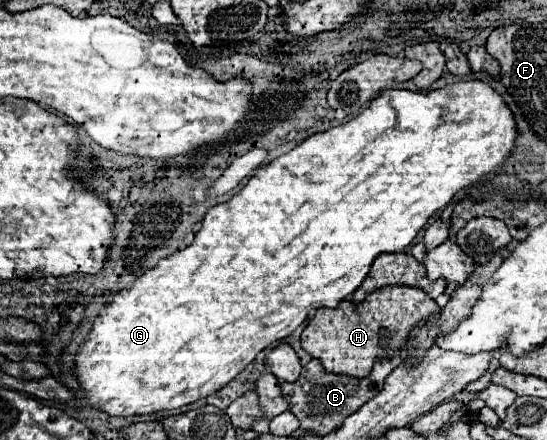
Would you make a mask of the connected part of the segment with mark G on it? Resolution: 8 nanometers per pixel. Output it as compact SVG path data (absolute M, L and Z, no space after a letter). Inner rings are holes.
M461 80L429 92L413 92L413 90L401 90L401 88L385 90L357 118L345 124L339 124L335 128L329 128L325 132L311 134L301 144L297 144L291 152L261 166L255 172L255 176L251 176L249 182L231 200L209 208L209 212L203 218L203 226L195 234L195 240L191 246L159 260L155 268L139 276L131 288L121 290L113 298L113 302L101 310L99 318L93 322L89 336L85 338L83 346L75 356L77 376L81 386L87 390L87 398L91 406L111 416L139 416L139 414L153 414L161 410L181 408L217 392L227 382L231 382L241 370L245 370L245 366L253 362L253 358L263 348L267 348L275 340L289 336L299 324L303 324L311 310L317 310L323 306L337 308L345 296L353 294L361 286L361 282L369 274L373 260L379 254L403 252L403 248L407 248L413 242L413 238L427 224L427 220L437 210L443 210L459 190L475 184L479 178L501 168L509 160L517 138L519 138L519 128L513 118L513 112L505 104L503 96L483 80L467 80L467 82Z

